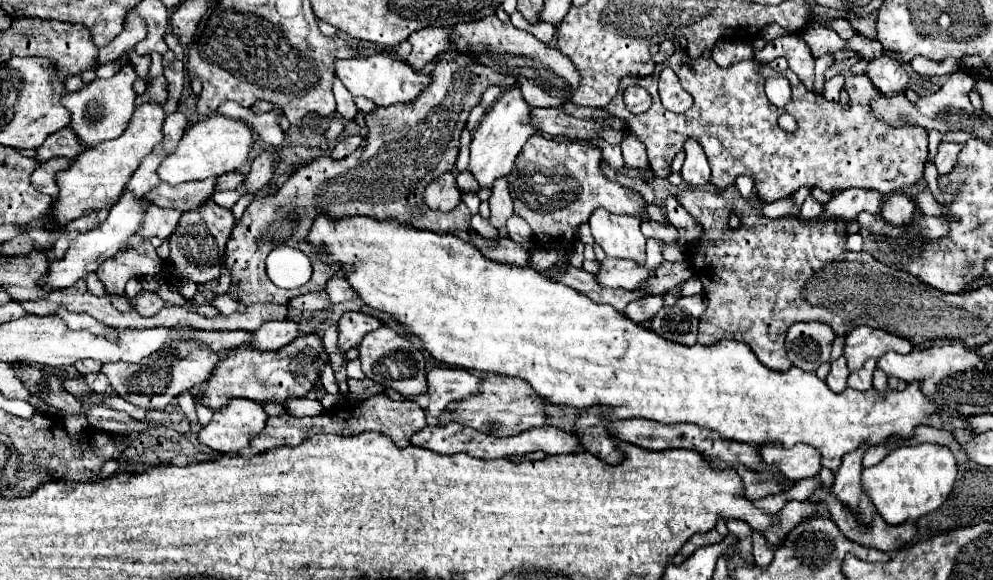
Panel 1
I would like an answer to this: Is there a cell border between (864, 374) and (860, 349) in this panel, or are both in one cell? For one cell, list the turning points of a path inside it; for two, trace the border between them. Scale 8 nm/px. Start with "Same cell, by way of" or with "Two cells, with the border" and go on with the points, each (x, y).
Two cells, with the border (851, 373), (856, 372), (856, 370), (860, 370), (860, 368), (864, 365), (864, 362), (867, 362), (870, 358), (877, 359)

